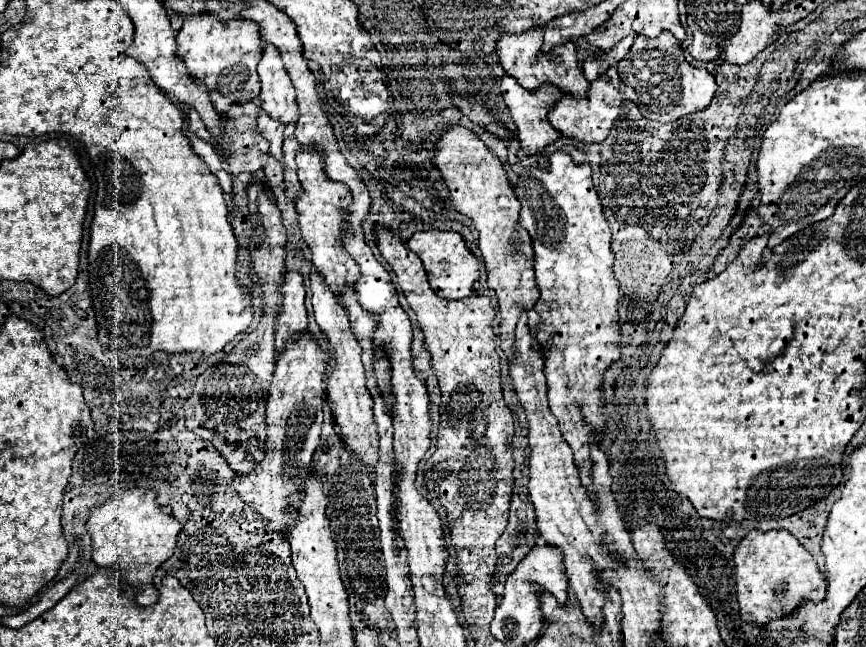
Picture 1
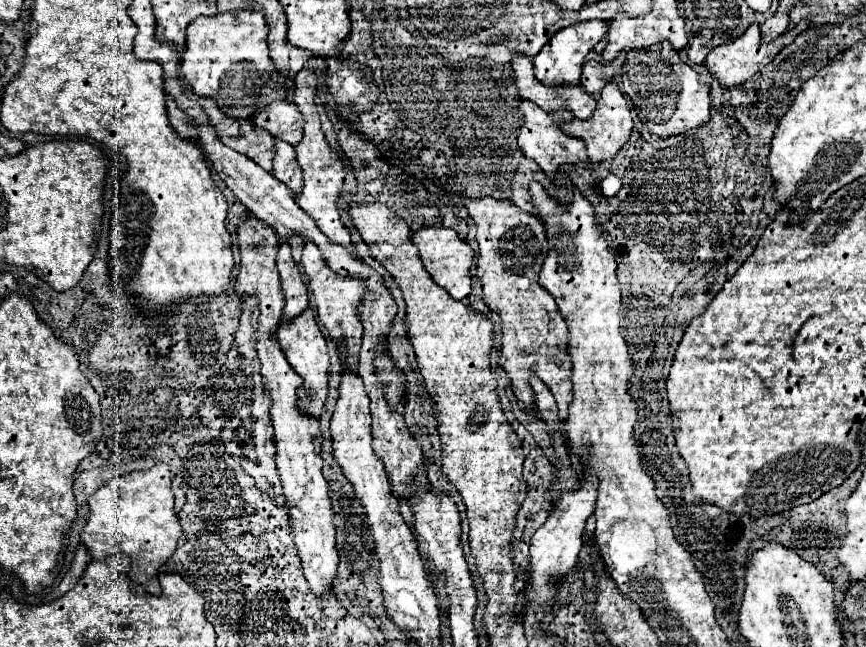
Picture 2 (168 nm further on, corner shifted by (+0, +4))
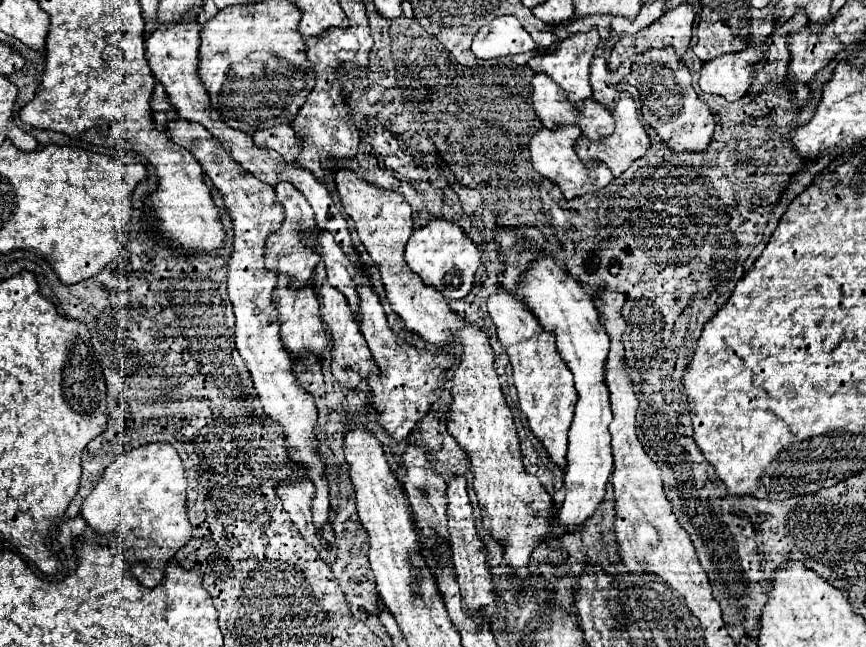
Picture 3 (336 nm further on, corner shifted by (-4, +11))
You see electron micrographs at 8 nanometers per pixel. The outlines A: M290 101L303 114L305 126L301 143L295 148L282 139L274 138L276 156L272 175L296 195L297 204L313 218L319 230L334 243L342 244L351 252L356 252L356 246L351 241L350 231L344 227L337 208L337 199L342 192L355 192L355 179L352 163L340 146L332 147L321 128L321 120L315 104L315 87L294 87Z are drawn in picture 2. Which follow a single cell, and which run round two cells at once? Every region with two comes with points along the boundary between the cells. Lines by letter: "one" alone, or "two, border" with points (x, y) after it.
A: two, border (294, 148), (296, 162), (300, 167), (302, 177), (301, 190), (296, 196)

